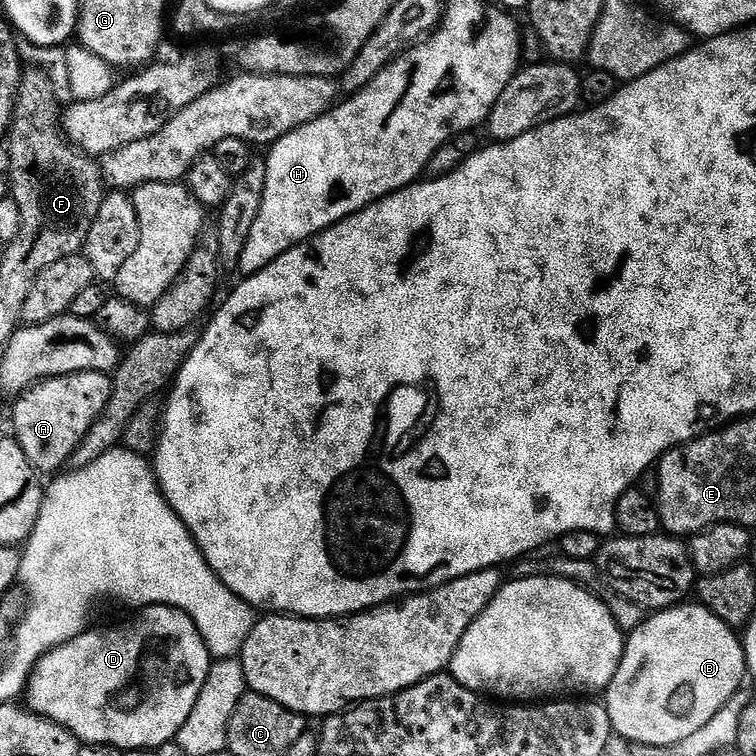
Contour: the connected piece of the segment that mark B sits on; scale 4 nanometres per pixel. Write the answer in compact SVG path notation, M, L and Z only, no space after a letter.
M688 602L683 606L673 607L671 610L657 611L655 614L649 615L644 623L627 637L624 657L620 660L620 669L606 689L606 697L608 696L606 707L612 723L612 731L615 735L628 739L630 743L644 743L646 746L666 747L680 743L686 738L690 738L690 734L698 734L698 730L702 730L702 726L706 726L706 722L710 722L710 718L714 718L714 714L718 714L718 710L722 710L729 702L737 699L739 692L736 691L743 686L747 676L748 663L744 657L744 645L737 629L731 628L726 622L722 622L722 618L718 618L703 604Z

